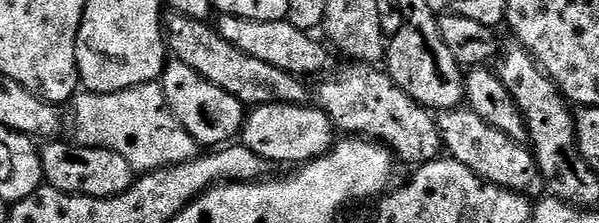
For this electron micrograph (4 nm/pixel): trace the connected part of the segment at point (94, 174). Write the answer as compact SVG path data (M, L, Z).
M59 142L44 143L47 145L41 148L43 178L48 188L56 188L74 196L113 198L129 191L137 179L135 168L113 150L55 143Z

